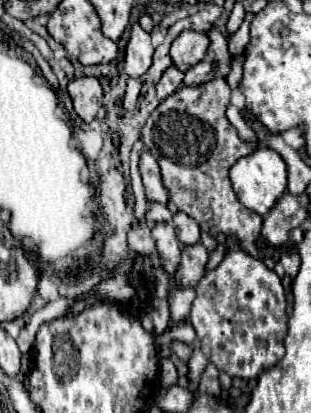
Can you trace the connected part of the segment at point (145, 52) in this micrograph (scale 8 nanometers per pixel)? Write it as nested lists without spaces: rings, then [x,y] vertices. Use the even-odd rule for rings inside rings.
[[[136,23],[132,25],[130,41],[126,45],[126,59],[124,59],[124,73],[130,77],[140,77],[152,65],[154,47],[150,43],[150,35]]]

